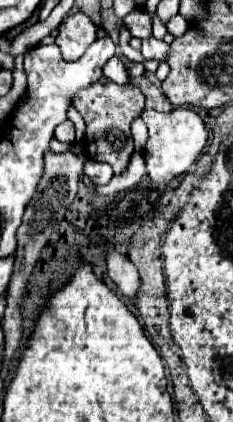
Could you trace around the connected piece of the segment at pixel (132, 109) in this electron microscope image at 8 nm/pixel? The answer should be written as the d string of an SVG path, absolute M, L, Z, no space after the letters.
M100 78L100 82L94 82L92 86L80 90L74 94L72 104L76 110L82 114L86 122L86 138L84 146L88 150L88 156L98 162L108 162L114 170L114 174L120 174L134 152L132 144L132 134L130 134L130 124L132 120L144 110L144 96L142 92L132 86L132 84L114 84L108 78Z

